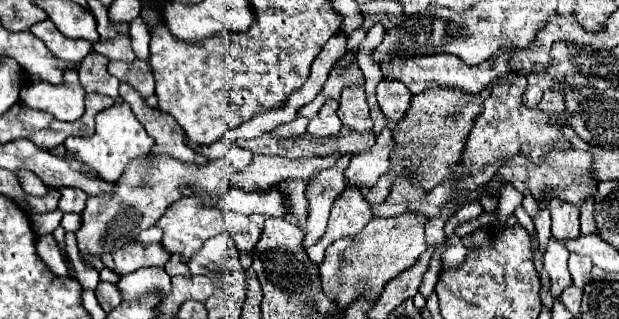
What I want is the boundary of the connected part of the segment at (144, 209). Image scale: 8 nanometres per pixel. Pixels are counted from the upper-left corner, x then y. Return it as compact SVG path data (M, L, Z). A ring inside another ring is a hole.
M152 154L140 156L140 158L132 160L132 164L128 164L128 168L124 168L120 180L114 184L114 192L88 196L86 208L82 212L82 228L80 228L80 232L76 232L78 248L80 248L80 252L98 254L98 256L102 252L122 248L128 240L138 236L138 232L154 226L160 220L160 216L164 216L166 208L180 198L178 186L190 184L198 190L204 188L206 192L212 192L212 196L220 196L220 192L224 192L224 188L228 188L232 184L236 184L238 188L248 188L248 190L264 188L262 186L264 184L262 182L264 168L268 168L268 170L272 168L272 174L270 174L270 186L272 186L274 182L296 180L296 178L310 180L318 170L330 168L332 162L334 162L334 156L298 158L298 160L272 156L272 162L268 156L256 156L256 160L252 160L252 164L248 164L244 170L237 171L229 164L226 157L210 160L202 166L198 166L198 164L180 162L172 156L152 156ZM254 162L256 162L256 166L254 166ZM254 170L256 170L256 174L254 174Z

